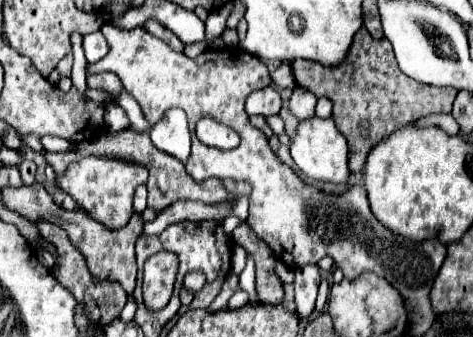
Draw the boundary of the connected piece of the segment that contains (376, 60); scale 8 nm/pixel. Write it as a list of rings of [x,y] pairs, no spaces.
[[[361,28],[355,34],[345,60],[339,66],[323,66],[311,60],[293,60],[291,68],[299,86],[307,88],[315,96],[327,96],[333,102],[333,120],[347,138],[348,164],[352,173],[363,170],[365,158],[377,142],[415,122],[417,118],[451,112],[457,96],[457,90],[437,88],[407,78],[395,62],[391,42],[387,38],[375,40],[367,28]]]

